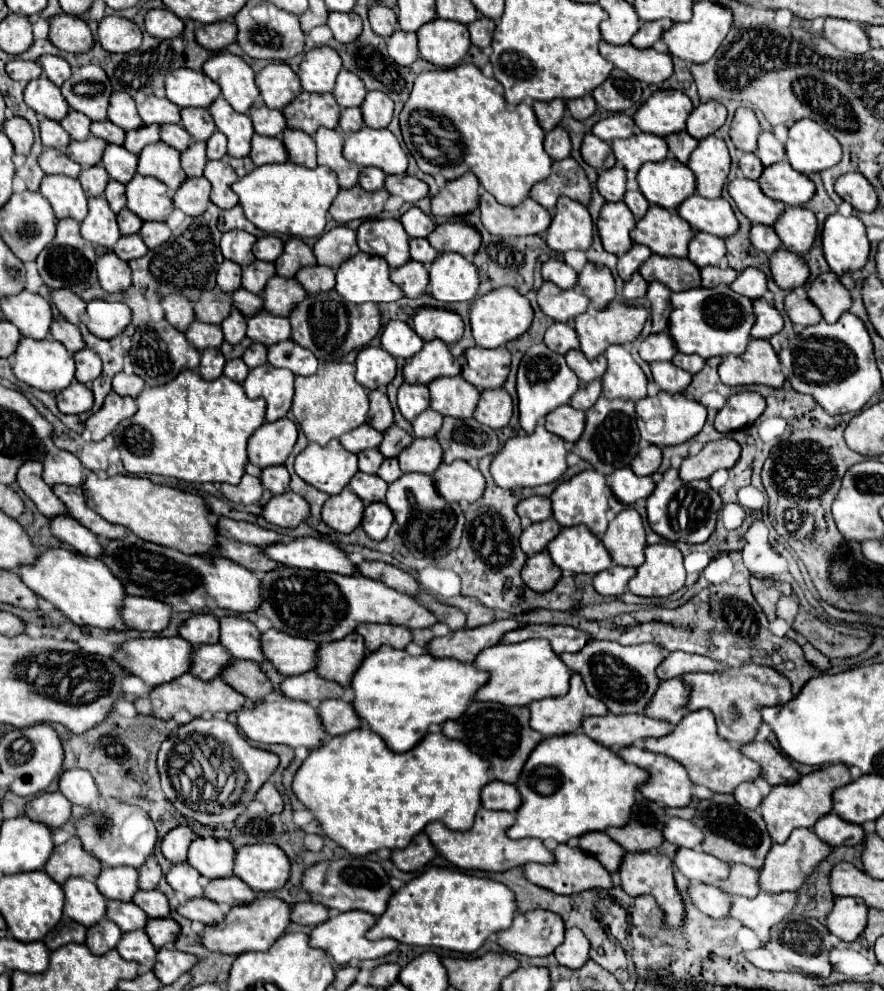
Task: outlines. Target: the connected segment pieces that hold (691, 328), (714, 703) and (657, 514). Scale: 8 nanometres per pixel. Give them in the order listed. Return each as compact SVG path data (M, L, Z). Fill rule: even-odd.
M730 286L716 288L692 288L672 294L672 314L668 320L668 330L676 342L676 348L684 354L698 354L704 360L712 356L740 356L748 342L752 340L750 330L754 324L752 300L732 292Z
M744 664L742 668L728 668L726 672L714 672L714 674L688 674L682 678L686 684L692 686L692 698L688 700L688 710L700 710L700 708L712 710L718 724L718 734L734 746L750 744L756 738L758 728L762 724L760 710L764 706L784 706L794 698L786 676L780 676L772 668L756 664Z
M668 468L664 472L664 478L656 484L654 492L646 498L650 528L670 542L688 542L688 544L702 544L710 538L716 526L720 506L722 506L720 496L710 488L706 480L682 482L676 468Z

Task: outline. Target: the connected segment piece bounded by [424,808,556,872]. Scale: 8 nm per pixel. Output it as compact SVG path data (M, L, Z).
M480 808L474 820L474 826L470 830L450 830L442 822L432 822L426 826L426 834L430 836L436 850L446 856L452 864L464 870L484 870L484 872L506 872L516 866L528 864L528 862L540 862L540 864L552 864L556 858L554 854L542 844L542 840L510 840L506 836L506 830L514 824L512 812L494 812Z

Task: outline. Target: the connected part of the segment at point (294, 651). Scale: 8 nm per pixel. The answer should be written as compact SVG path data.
M268 630L262 634L262 648L282 676L306 674L316 668L318 644L312 640L290 636L280 630Z

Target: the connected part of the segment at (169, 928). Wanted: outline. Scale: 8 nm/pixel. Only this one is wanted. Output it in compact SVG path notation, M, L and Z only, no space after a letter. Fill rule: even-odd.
M150 918L144 930L150 942L156 948L162 948L162 946L172 944L172 940L176 940L176 932L180 932L180 926L172 918Z

